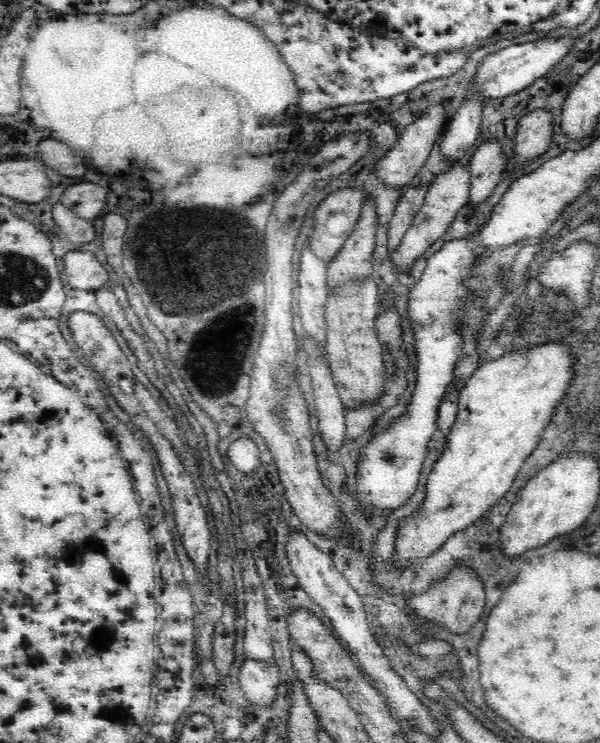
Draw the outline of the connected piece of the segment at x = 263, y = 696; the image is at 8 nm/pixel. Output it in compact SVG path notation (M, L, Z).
M246 657L240 670L239 684L246 697L257 706L269 707L277 696L280 684L277 663Z

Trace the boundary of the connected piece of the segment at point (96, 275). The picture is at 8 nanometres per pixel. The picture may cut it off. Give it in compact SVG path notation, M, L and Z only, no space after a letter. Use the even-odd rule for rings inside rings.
M70 250L64 256L62 277L74 290L99 291L108 281L102 263L90 251Z

